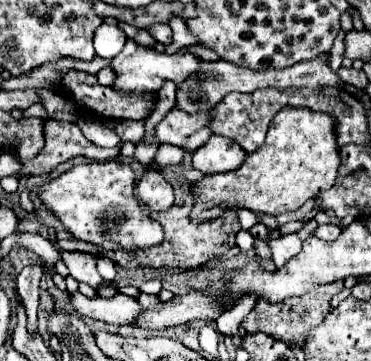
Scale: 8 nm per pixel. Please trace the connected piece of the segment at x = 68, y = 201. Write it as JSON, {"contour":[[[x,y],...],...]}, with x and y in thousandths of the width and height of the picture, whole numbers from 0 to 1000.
{"contour":[[[315,443],[251,449],[191,465],[100,532],[127,576],[175,620],[175,632],[213,665],[272,676],[283,687],[326,676],[337,693],[418,681],[439,665],[439,637],[423,615],[396,604],[358,543],[364,482],[348,460]]]}

